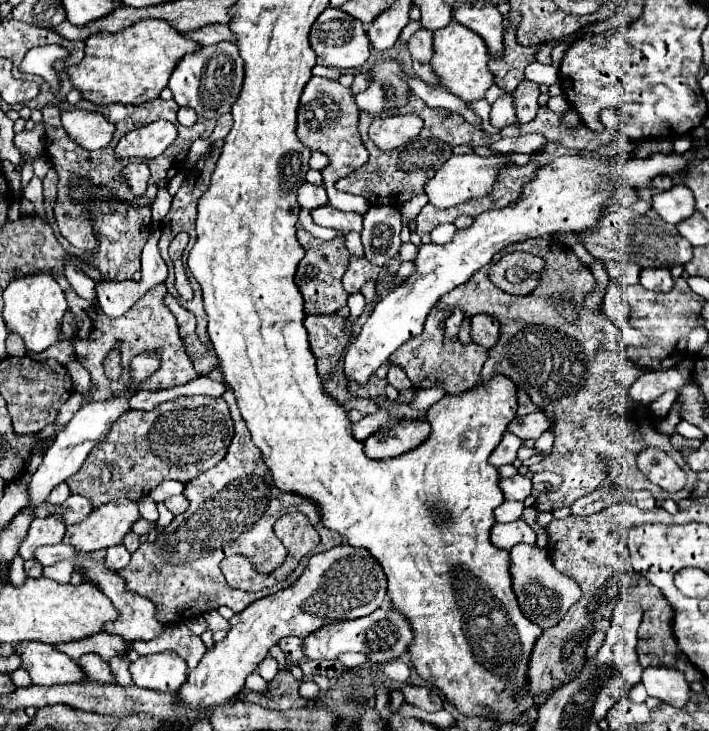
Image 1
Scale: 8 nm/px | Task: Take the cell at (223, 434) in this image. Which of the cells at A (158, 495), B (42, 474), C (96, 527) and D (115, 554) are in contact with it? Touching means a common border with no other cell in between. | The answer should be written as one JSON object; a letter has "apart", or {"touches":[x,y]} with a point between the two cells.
{"A":{"touches":[165,480]},"B":{"touches":[97,444]},"C":{"touches":[116,499]},"D":"apart"}

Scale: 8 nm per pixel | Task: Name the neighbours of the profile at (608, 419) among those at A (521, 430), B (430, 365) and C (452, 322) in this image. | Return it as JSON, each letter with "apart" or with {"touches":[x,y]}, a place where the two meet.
{"A":{"touches":[549,416]},"B":{"touches":[482,364]},"C":{"touches":[460,308]}}

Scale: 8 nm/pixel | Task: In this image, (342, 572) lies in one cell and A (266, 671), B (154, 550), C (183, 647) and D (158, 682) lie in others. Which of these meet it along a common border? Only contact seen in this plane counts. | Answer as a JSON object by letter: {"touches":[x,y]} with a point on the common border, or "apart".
{"A":{"touches":[260,662]},"B":{"touches":[258,599]},"C":{"touches":[199,661]},"D":{"touches":[183,683]}}

